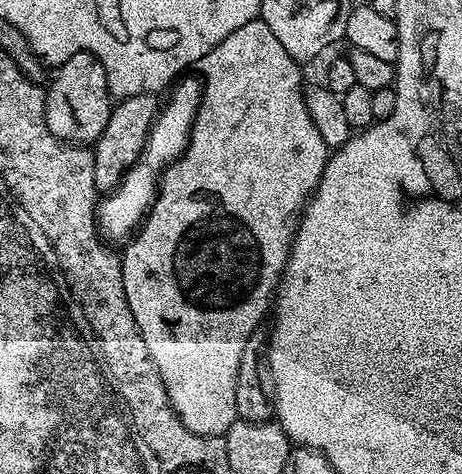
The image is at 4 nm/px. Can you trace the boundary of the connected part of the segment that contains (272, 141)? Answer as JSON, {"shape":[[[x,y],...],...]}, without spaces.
{"shape":[[[257,18],[241,25],[241,29],[233,29],[221,45],[209,49],[205,57],[197,64],[198,74],[203,85],[203,100],[200,111],[196,115],[192,127],[188,149],[174,164],[163,172],[159,180],[158,195],[147,212],[146,219],[135,231],[133,238],[126,244],[127,252],[122,252],[123,288],[129,301],[129,309],[139,326],[139,335],[149,349],[149,357],[153,365],[157,365],[161,381],[167,390],[171,407],[177,417],[194,435],[226,436],[227,430],[237,422],[235,406],[237,405],[237,369],[241,365],[241,349],[245,349],[245,341],[253,332],[260,330],[263,318],[268,318],[277,294],[279,280],[287,259],[291,256],[291,242],[295,240],[295,228],[315,190],[319,187],[321,177],[325,173],[325,165],[329,158],[329,146],[323,140],[311,111],[307,108],[307,99],[303,96],[303,75],[301,64],[285,53],[285,45],[277,41],[277,36],[263,18]]]}

